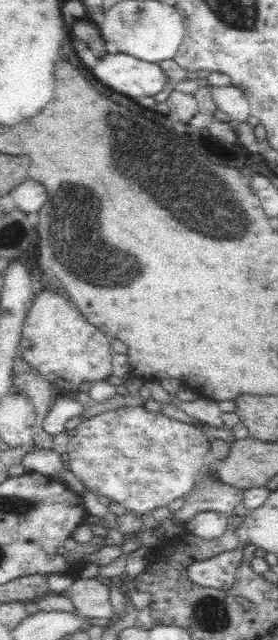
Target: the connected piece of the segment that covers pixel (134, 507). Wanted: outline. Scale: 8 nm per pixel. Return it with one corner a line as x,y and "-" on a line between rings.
139,404
122,406
85,419
74,431
75,434
69,437
67,445
70,471
96,496
109,497
111,501
120,503
135,518
144,513
150,514
159,507
165,507
177,497
189,496
199,478
208,471
211,439
207,438
201,429
171,419
160,412
146,411

